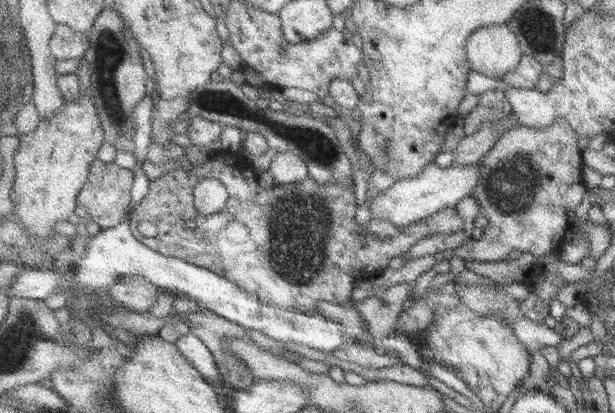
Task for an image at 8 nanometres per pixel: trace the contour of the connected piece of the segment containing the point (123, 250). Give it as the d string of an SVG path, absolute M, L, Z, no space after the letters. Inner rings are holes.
M147 82L147 95L141 101L135 110L134 118L136 121L136 134L134 135L134 154L137 158L137 169L134 171L134 185L132 189L131 206L129 212L125 216L125 220L113 228L102 230L95 236L91 237L86 246L83 258L73 263L69 272L74 273L74 277L70 279L70 283L77 288L83 288L85 291L95 291L103 288L111 288L117 280L123 276L140 275L150 279L153 286L157 287L160 292L173 293L177 297L191 299L202 310L208 310L229 321L241 324L245 329L253 329L259 331L263 335L275 341L280 341L284 346L306 345L313 349L331 353L339 348L358 348L367 349L366 341L359 340L351 342L350 338L345 335L343 324L341 321L333 322L327 320L320 312L306 314L305 312L291 312L275 310L273 307L267 307L258 301L255 297L251 297L249 293L242 291L236 283L230 279L211 271L210 269L189 263L184 259L163 255L155 252L148 245L138 241L131 230L131 215L135 211L137 205L149 194L151 179L143 173L143 163L147 161L149 154L149 145L154 143L152 136L152 119L154 112L153 99L151 99L151 89Z

